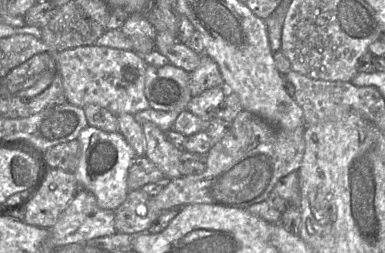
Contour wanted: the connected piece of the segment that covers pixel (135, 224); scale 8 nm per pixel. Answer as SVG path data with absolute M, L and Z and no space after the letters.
M142 189L129 191L126 200L114 210L116 233L137 235L148 232L153 222L165 212Z

